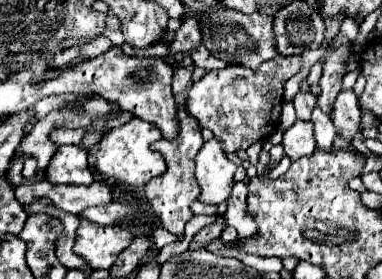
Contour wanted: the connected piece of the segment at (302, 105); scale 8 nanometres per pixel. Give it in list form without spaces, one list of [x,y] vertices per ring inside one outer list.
[[[299,91],[294,97],[294,108],[296,108],[296,116],[300,120],[308,120],[314,106],[317,105],[317,99],[309,92]]]

